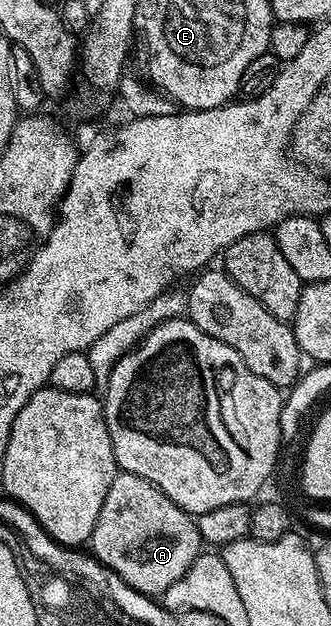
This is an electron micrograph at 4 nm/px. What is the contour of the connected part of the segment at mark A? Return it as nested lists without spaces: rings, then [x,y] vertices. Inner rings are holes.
[[[121,471],[115,481],[111,481],[111,489],[107,489],[107,501],[103,501],[103,509],[99,509],[99,521],[95,521],[88,546],[106,572],[123,577],[123,581],[127,581],[131,589],[139,589],[139,593],[160,597],[191,567],[191,561],[202,554],[203,540],[196,518],[175,505],[167,493],[143,477]]]

